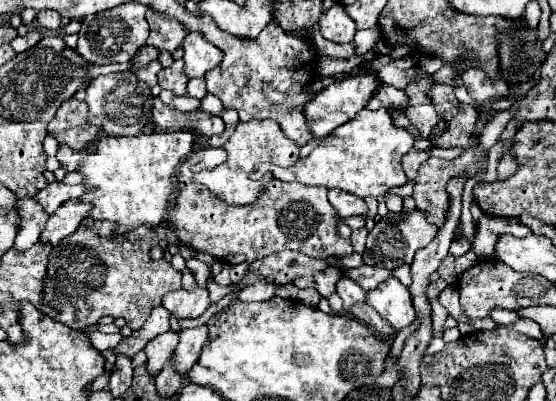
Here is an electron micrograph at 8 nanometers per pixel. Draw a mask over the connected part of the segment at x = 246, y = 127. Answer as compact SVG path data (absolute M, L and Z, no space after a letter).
M251 120L251 122L239 122L233 136L225 144L225 150L227 150L227 160L215 170L195 174L195 182L207 186L213 194L221 196L221 200L231 206L247 206L255 202L259 194L263 194L267 182L271 182L273 178L273 174L265 174L265 176L259 174L255 178L255 168L267 166L267 164L275 164L281 168L295 166L295 162L299 162L301 148L295 146L295 142L291 142L283 134L283 130L275 120Z

